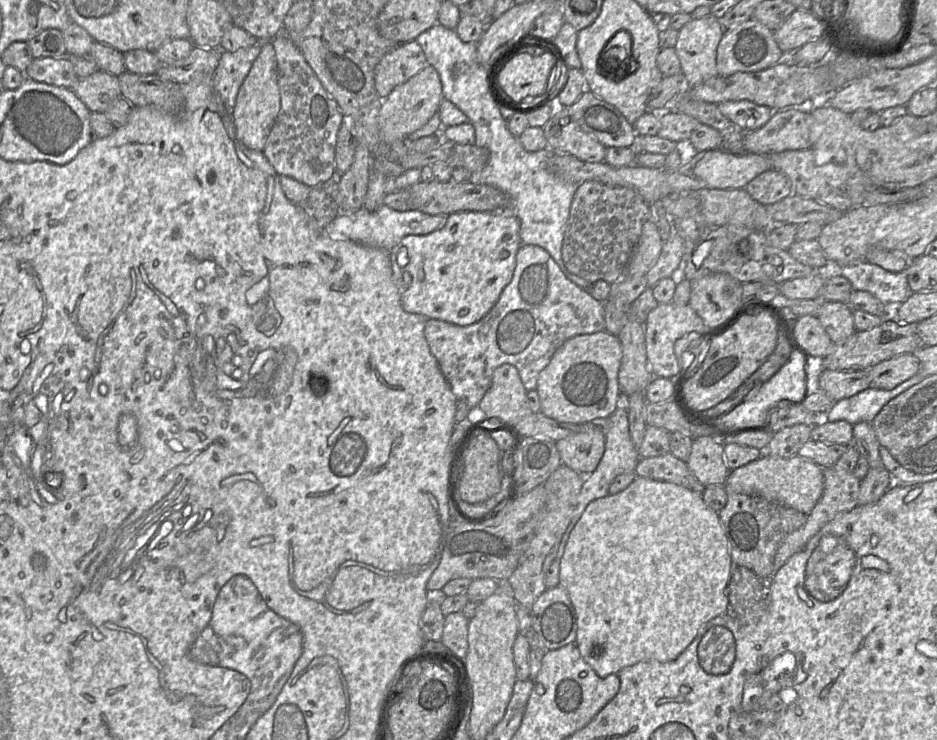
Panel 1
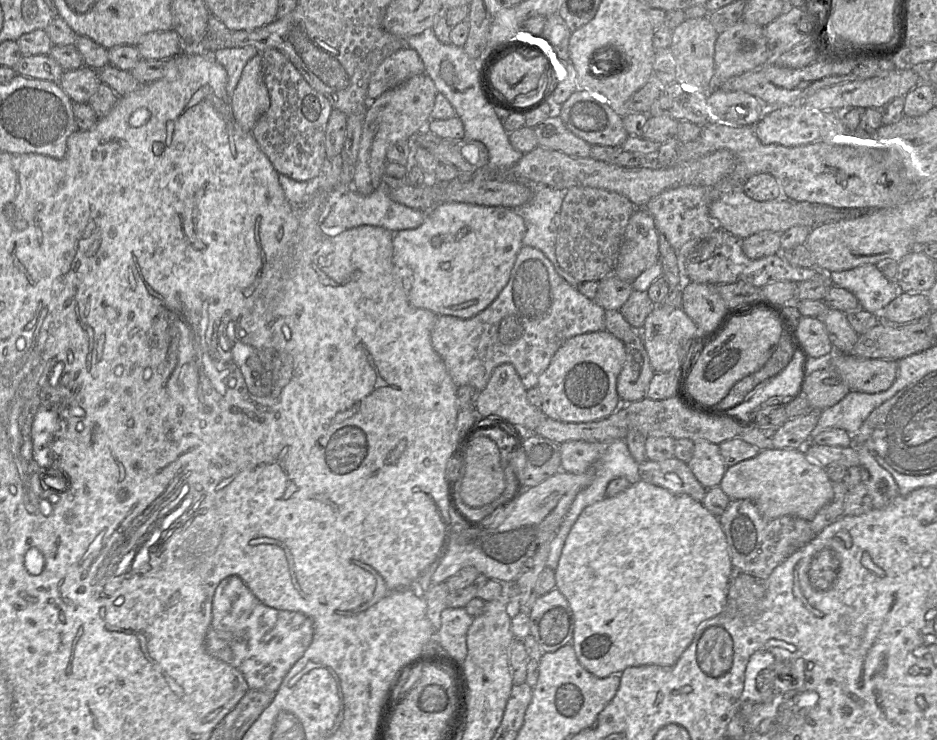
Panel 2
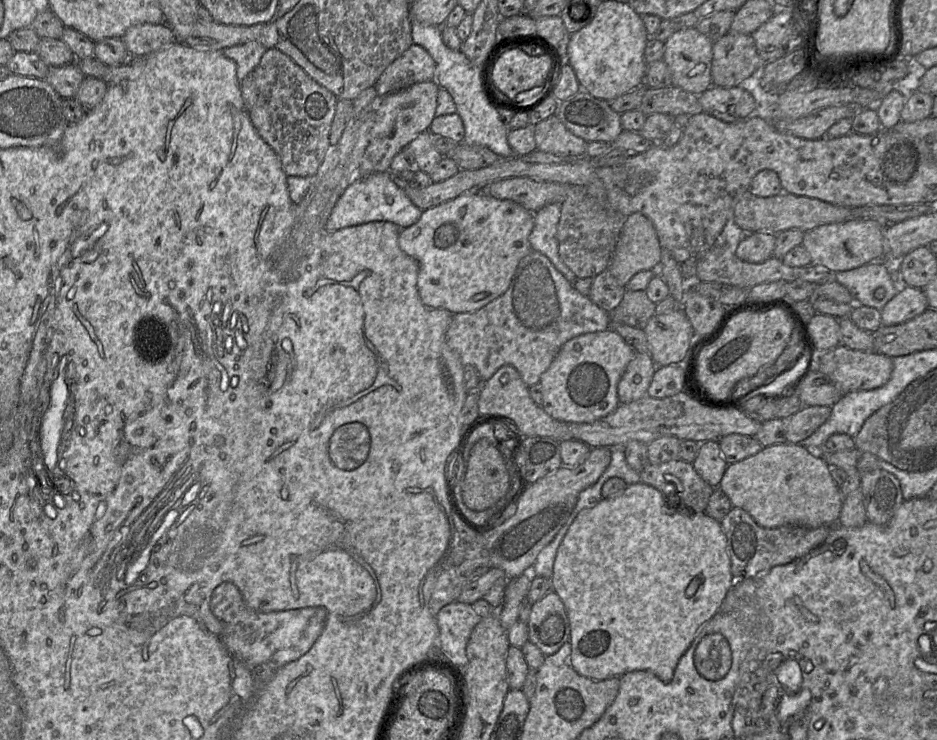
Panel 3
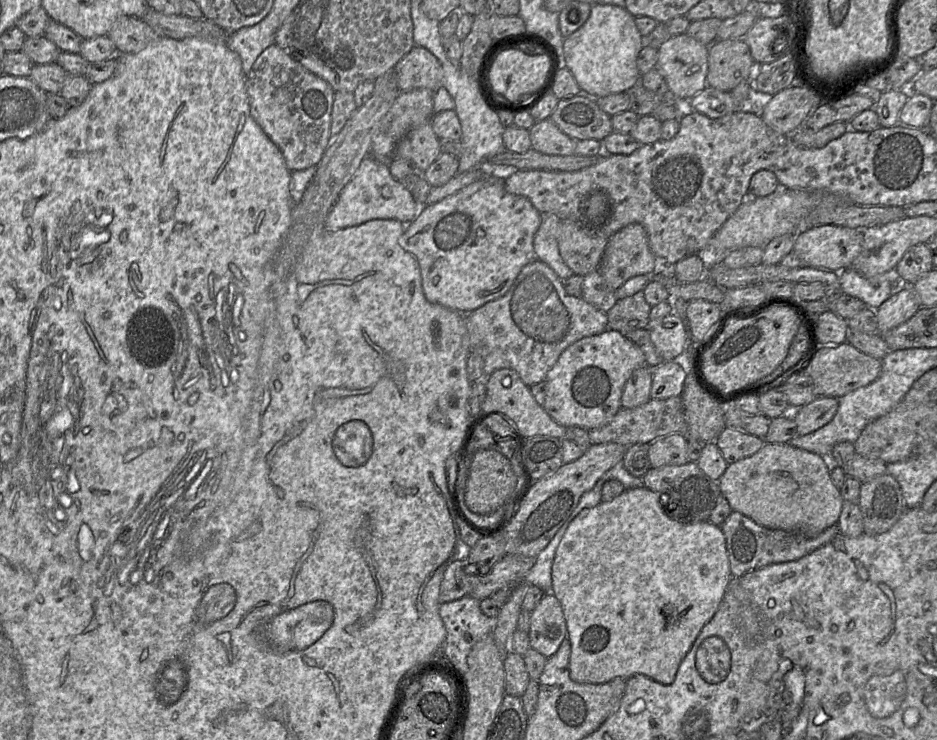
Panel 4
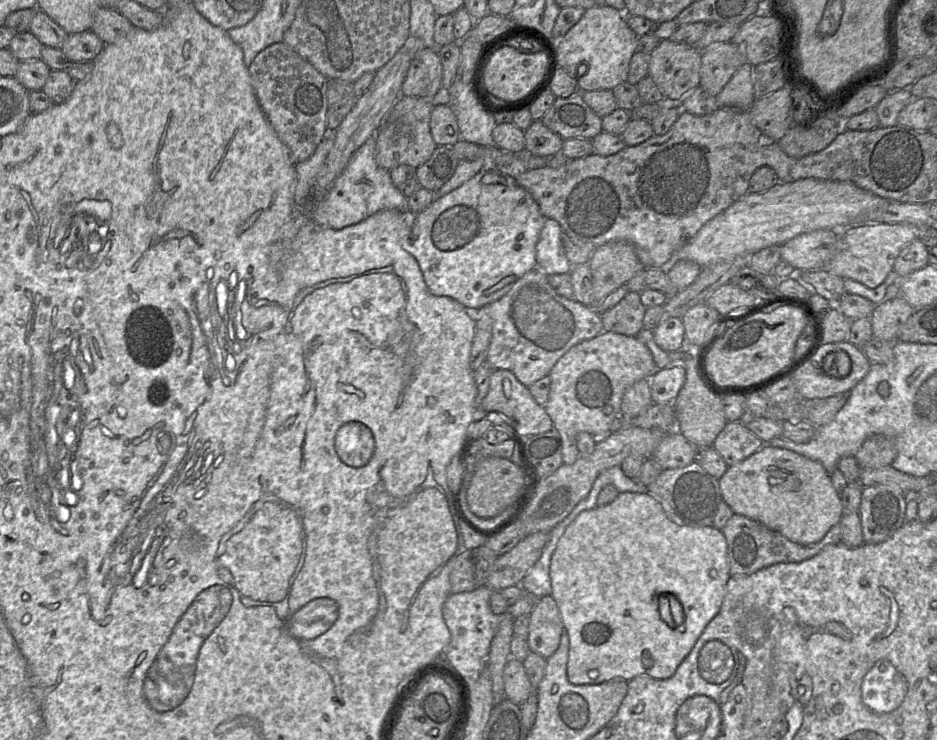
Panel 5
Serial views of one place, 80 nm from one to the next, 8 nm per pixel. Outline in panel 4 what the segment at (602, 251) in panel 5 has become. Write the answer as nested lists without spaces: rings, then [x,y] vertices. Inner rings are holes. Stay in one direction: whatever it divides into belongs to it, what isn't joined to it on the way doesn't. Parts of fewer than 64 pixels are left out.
[[[633,223],[609,239],[598,272],[608,287],[618,289],[635,276],[653,275],[658,267],[659,262],[650,249],[645,228]]]

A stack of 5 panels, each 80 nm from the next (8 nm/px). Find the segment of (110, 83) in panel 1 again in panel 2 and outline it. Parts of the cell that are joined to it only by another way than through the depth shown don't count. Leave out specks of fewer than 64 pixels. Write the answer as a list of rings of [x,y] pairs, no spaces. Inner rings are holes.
[[[82,66],[64,71],[57,83],[73,102],[87,103],[101,82],[95,69]]]

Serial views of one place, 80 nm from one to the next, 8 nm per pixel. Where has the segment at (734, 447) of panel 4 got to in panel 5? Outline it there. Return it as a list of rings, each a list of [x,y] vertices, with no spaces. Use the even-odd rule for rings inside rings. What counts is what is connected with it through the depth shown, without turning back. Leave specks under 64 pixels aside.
[[[743,421],[728,422],[716,437],[713,447],[728,466],[748,458],[765,443],[754,435]]]

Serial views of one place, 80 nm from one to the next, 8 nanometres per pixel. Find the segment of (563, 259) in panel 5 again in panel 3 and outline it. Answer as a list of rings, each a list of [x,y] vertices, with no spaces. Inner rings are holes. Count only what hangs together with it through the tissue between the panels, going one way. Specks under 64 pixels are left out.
[[[549,204],[534,213],[534,227],[529,236],[532,251],[545,255],[553,266],[572,284],[575,274],[562,262],[558,252],[557,228],[561,204]]]

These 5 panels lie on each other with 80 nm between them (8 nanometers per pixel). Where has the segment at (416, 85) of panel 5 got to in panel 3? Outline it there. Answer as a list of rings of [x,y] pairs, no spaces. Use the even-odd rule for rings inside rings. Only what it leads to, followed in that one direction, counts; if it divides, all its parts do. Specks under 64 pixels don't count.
[[[412,44],[383,71],[374,86],[378,97],[385,97],[413,84],[434,80],[435,74],[431,55],[422,46]]]

